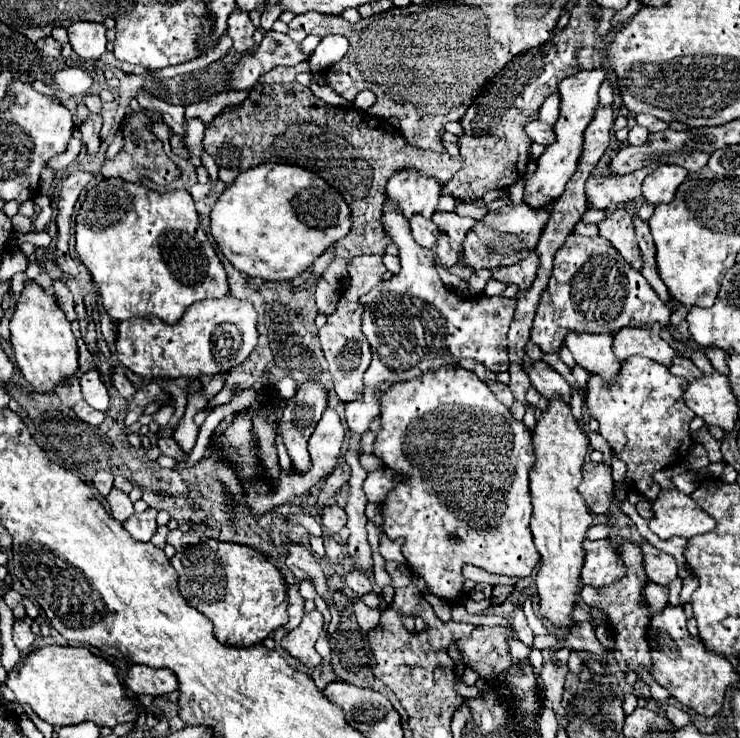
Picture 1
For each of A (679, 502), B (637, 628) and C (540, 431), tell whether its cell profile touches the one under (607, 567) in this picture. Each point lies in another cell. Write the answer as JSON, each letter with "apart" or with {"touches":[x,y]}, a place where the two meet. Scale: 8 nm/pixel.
{"A":"apart","B":{"touches":[615,579]},"C":{"touches":[582,562]}}

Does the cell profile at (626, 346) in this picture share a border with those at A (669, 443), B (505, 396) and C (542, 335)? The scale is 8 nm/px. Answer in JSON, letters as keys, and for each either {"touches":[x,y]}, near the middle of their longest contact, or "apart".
{"A":{"touches":[647,358]},"B":"apart","C":{"touches":[635,326]}}

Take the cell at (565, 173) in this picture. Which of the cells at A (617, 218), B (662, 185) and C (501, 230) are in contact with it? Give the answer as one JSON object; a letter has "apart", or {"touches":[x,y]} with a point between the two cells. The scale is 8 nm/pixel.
{"A":"apart","B":"apart","C":{"touches":[535,207]}}

